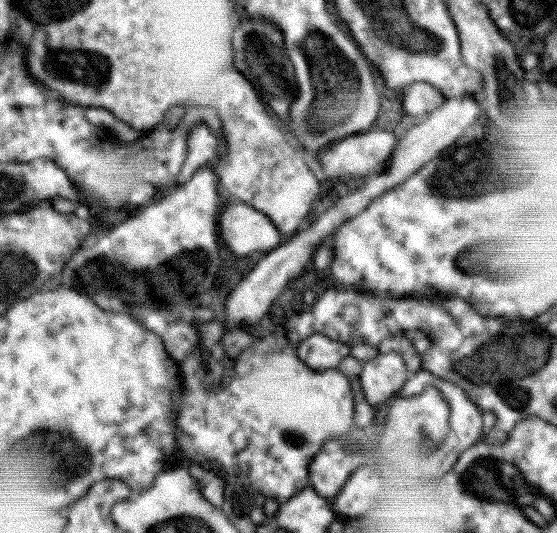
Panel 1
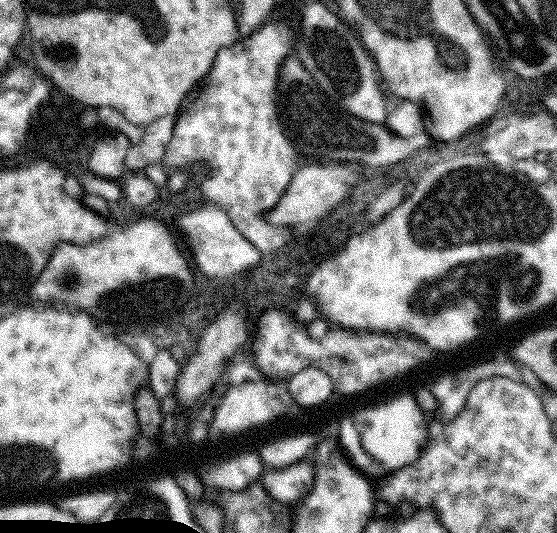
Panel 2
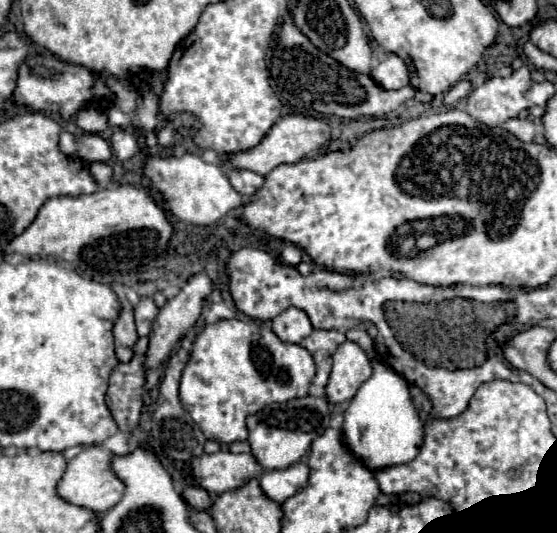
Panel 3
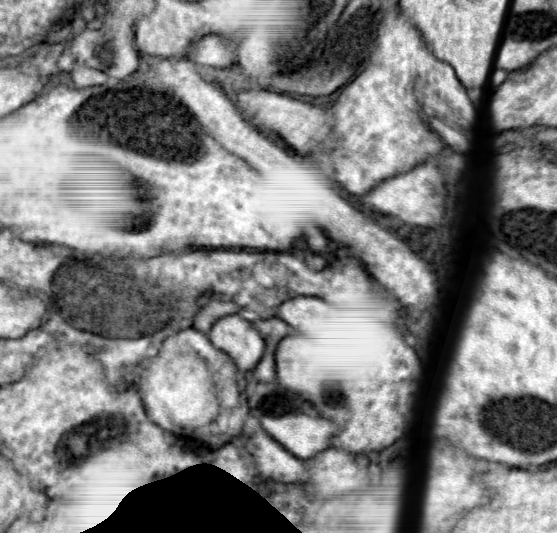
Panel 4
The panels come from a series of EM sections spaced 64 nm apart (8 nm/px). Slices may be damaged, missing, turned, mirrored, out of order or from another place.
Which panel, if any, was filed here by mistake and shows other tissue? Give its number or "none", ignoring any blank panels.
none

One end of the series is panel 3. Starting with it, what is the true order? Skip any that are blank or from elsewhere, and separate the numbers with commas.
3, 2, 4, 1

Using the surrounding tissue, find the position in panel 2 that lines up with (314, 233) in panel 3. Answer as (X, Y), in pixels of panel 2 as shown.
(330, 289)

